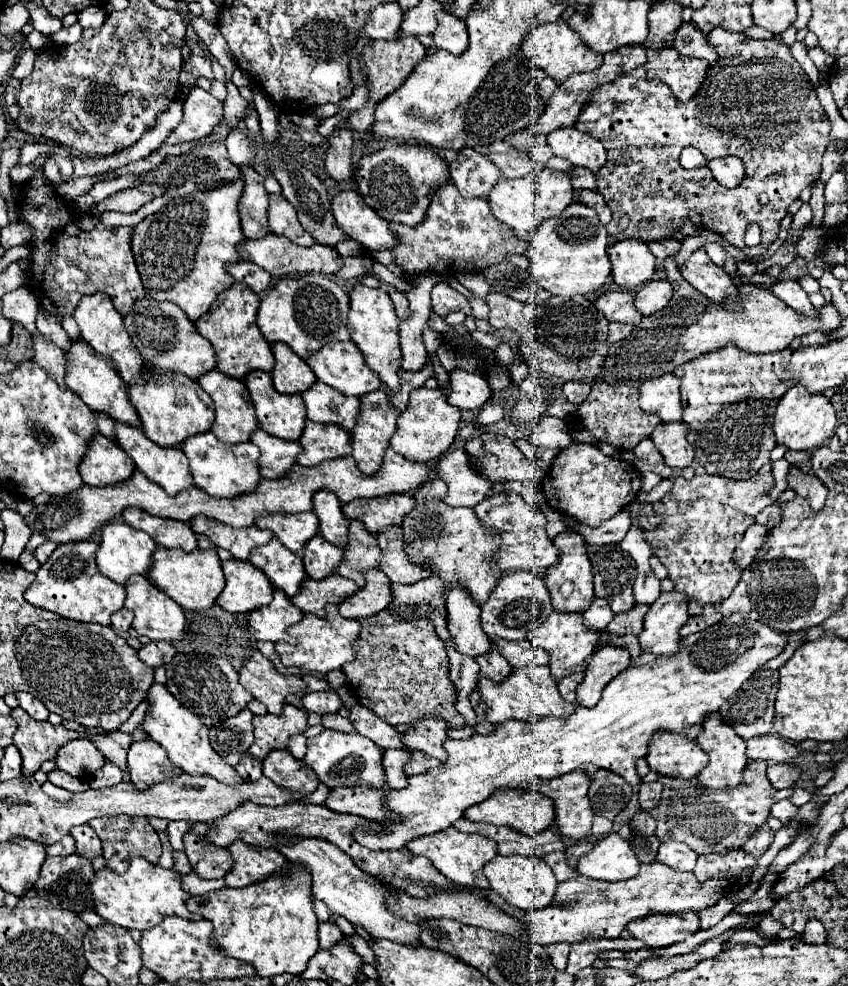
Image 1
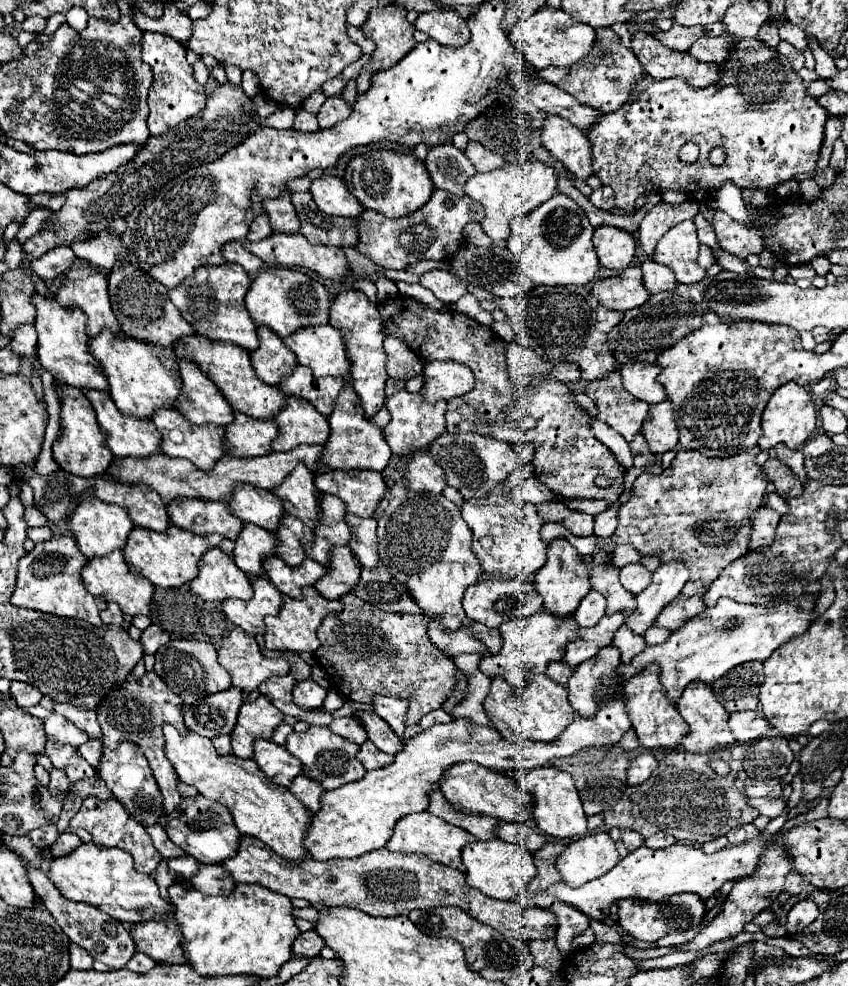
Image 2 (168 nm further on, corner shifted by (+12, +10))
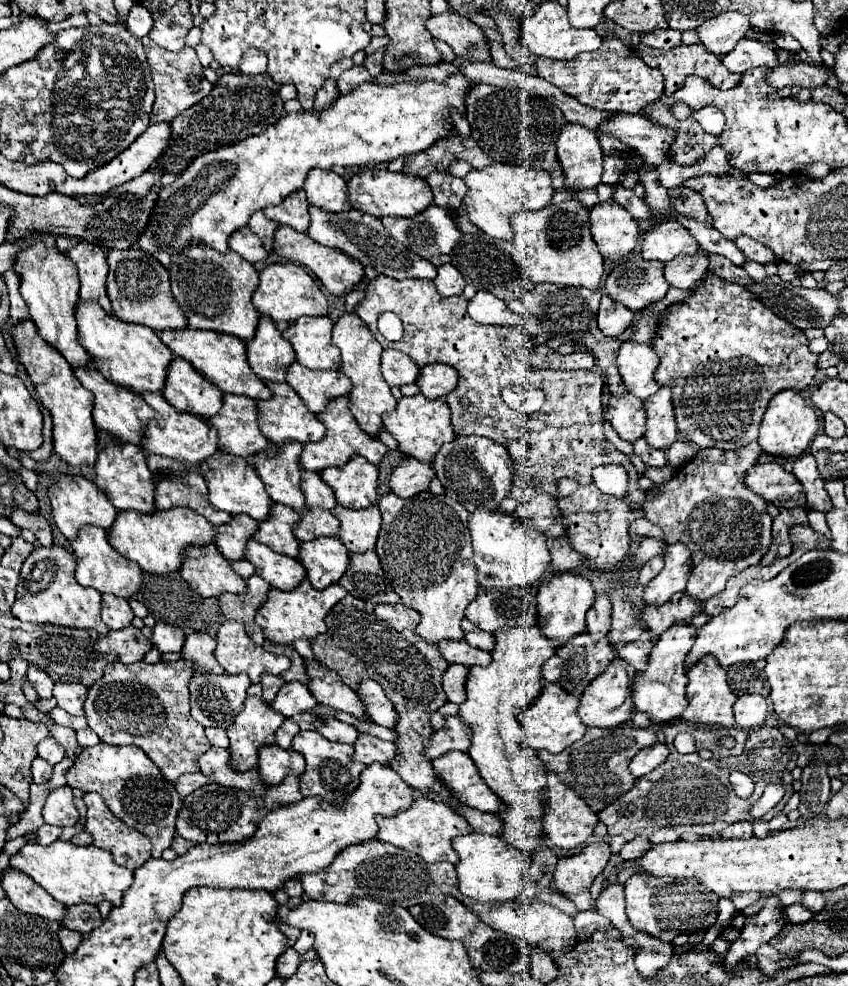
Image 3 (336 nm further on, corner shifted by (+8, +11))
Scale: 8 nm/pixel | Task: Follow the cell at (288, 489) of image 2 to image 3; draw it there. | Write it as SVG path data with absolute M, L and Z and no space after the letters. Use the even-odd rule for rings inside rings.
M286 442L282 448L278 448L274 458L266 460L256 456L254 460L254 468L262 478L272 502L280 502L294 510L304 508L304 494L300 488L300 454L300 442Z

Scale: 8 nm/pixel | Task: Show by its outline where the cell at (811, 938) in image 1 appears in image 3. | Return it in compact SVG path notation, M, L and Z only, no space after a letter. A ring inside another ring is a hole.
M804 892L800 904L802 904L804 908L808 908L810 912L818 914L818 912L824 908L824 896L820 896L820 892Z

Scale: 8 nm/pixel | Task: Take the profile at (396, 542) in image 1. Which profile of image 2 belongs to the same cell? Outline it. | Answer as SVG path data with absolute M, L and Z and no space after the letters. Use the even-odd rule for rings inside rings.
M346 515L344 517L346 525L350 525L352 539L350 539L350 549L352 553L360 559L362 565L374 567L378 561L378 537L376 537L376 519L360 519L356 515Z

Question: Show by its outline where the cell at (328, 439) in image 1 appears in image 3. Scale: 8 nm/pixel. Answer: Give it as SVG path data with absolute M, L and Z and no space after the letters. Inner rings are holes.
M268 382L266 384L272 390L272 398L270 400L262 400L258 402L260 408L260 428L264 430L264 436L274 444L274 446L282 446L288 440L296 440L296 442L318 442L324 438L324 424L316 418L314 412L308 412L308 408L304 408L304 402L300 400L300 396L296 396L296 392L286 384L286 382Z

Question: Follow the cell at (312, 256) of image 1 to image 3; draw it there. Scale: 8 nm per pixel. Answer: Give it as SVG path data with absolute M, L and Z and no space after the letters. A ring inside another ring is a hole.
M280 226L276 230L276 236L274 236L274 252L278 256L290 260L290 262L304 264L326 286L326 290L332 292L332 294L336 294L336 296L344 294L346 290L354 290L362 282L362 278L364 278L364 266L358 260L352 260L348 254L344 254L340 250L328 248L328 246L322 246L322 244L316 244L314 240L308 238L308 234L296 232L294 228L288 228L288 226Z

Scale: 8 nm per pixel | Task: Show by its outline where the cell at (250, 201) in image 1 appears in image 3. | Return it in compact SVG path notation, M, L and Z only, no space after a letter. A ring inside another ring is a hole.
M258 211L250 217L248 228L262 240L262 246L264 246L268 252L272 252L272 240L274 240L274 232L276 232L278 224L273 220L267 220L267 222L254 222L257 214L263 214L263 211Z

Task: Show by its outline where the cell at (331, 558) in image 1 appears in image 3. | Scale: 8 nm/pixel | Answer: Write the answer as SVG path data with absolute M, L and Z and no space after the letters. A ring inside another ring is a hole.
M272 504L270 518L258 524L258 532L254 534L256 542L270 546L274 552L298 558L300 542L294 536L294 526L298 524L300 514L284 504Z

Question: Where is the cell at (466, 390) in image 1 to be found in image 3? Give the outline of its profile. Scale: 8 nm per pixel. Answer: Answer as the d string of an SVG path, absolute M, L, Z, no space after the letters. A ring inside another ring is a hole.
M446 364L424 366L416 378L420 392L428 400L444 398L446 394L450 394L456 388L458 382L460 382L460 374L452 366L446 366Z

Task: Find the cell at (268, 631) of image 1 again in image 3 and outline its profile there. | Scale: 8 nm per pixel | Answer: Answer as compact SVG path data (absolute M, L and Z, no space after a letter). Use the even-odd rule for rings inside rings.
M258 574L250 576L248 582L248 592L242 596L236 594L222 594L218 596L220 602L220 610L228 620L238 620L246 626L246 634L256 642L256 644L264 644L264 638L260 634L260 626L254 622L254 616L258 612L258 608L264 604L264 600L268 598L268 590L270 584L260 578Z

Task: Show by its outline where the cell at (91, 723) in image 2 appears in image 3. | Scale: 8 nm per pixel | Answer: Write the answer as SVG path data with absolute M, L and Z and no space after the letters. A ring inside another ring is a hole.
M54 684L54 698L58 700L58 706L70 712L72 716L84 716L86 688L82 684Z

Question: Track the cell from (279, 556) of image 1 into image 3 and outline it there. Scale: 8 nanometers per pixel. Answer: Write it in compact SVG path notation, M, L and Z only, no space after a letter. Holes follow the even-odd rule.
M232 516L230 524L216 526L216 546L228 560L242 560L248 540L258 530L258 522L250 516Z

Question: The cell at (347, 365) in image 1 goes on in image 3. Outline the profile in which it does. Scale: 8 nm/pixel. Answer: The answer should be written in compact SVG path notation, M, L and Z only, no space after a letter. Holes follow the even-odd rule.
M302 316L282 336L294 346L296 360L306 368L336 370L340 368L340 350L332 344L332 328L334 322L328 316Z

